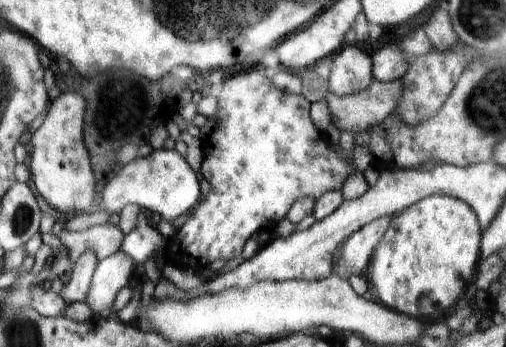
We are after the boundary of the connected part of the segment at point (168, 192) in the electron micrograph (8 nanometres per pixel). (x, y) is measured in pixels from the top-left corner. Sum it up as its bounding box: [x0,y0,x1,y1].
[100,149,200,221]

